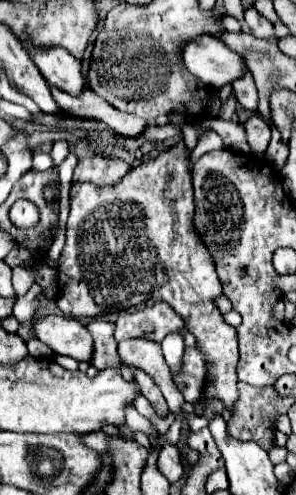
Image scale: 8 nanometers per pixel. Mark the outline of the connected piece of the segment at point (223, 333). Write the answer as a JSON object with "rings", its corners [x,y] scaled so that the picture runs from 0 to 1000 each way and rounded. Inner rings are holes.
{"rings":[[[611,285],[591,297],[537,309],[524,321],[497,321],[483,325],[470,337],[436,341],[436,349],[382,378],[328,378],[314,370],[260,370],[240,378],[240,426],[233,426],[233,446],[226,446],[226,487],[220,487],[220,503],[206,511],[199,523],[199,600],[193,600],[193,620],[226,636],[226,640],[328,640],[328,636],[355,636],[355,632],[395,632],[395,628],[429,628],[443,620],[483,616],[497,608],[510,608],[510,596],[524,596],[530,604],[571,612],[618,644],[625,644],[625,661],[639,673],[652,673],[666,681],[666,705],[693,717],[699,725],[699,782],[693,782],[693,798],[699,802],[740,802],[753,806],[767,826],[787,826],[787,814],[801,810],[801,758],[794,758],[794,741],[801,741],[801,725],[807,725],[807,709],[801,709],[801,677],[794,677],[794,661],[767,657],[740,620],[726,620],[726,604],[753,592],[753,580],[740,572],[733,547],[726,547],[726,523],[706,507],[706,499],[686,491],[679,475],[659,467],[659,406],[652,406],[652,374],[645,374],[645,321],[639,321],[645,305],[632,301],[632,293]]]}

